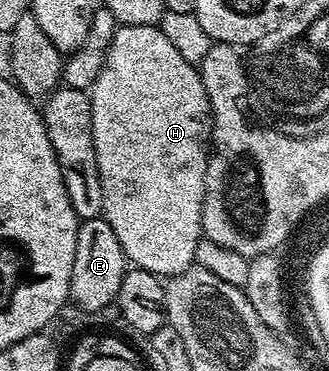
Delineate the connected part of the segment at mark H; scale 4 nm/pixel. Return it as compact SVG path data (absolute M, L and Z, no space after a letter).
M118 26L115 37L107 49L107 57L99 77L95 80L89 95L91 101L91 129L95 141L95 161L99 165L99 185L103 185L103 209L101 215L115 229L115 237L119 237L119 245L123 245L126 260L133 267L141 267L144 271L158 277L172 277L183 273L194 266L197 242L202 239L201 210L205 200L205 174L211 154L211 112L209 110L209 94L205 82L201 80L201 72L194 64L188 63L179 55L178 49L164 36L160 26L127 27Z

